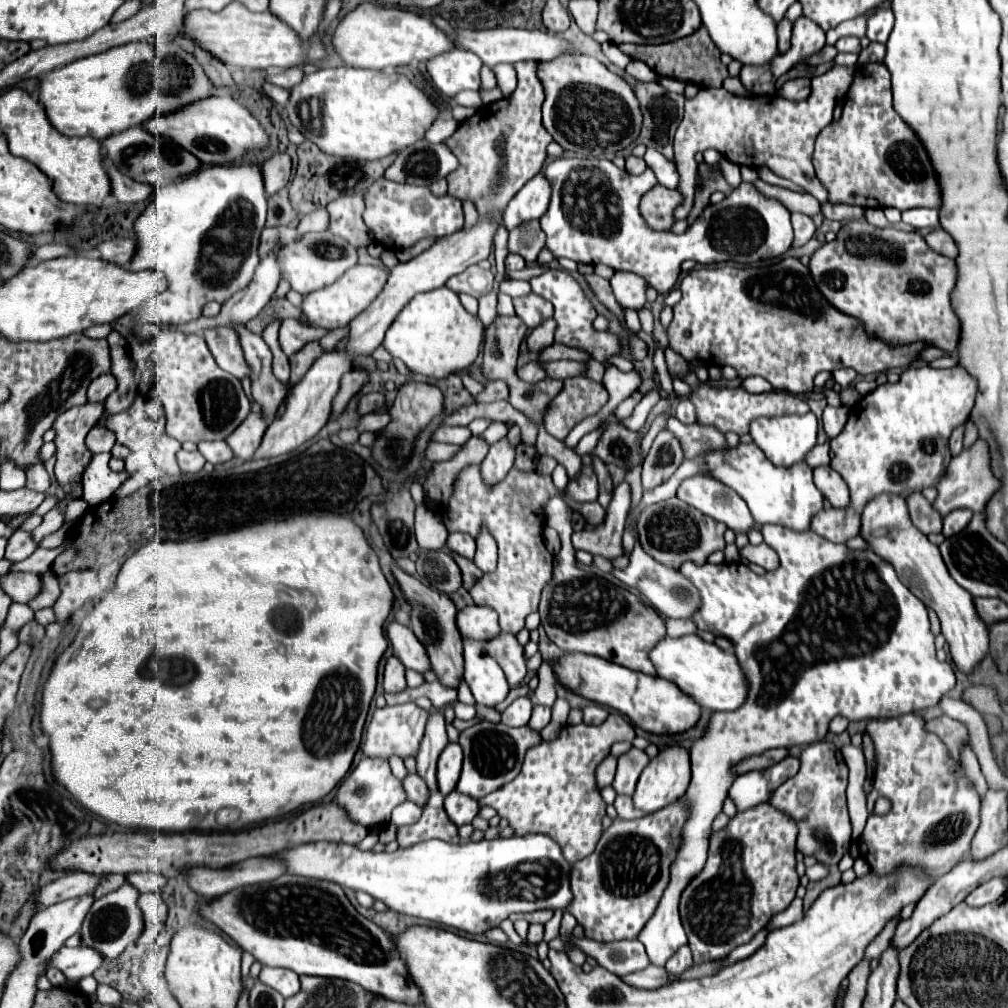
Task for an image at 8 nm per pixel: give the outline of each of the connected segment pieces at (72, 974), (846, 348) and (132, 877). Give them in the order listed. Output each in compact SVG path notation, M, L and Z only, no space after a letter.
M62 947L62 951L58 951L58 955L54 955L54 959L50 959L48 967L56 967L60 969L68 981L78 983L80 979L92 975L100 965L104 963L102 955L90 947Z
M786 257L780 263L762 269L736 269L736 267L702 267L690 271L680 283L682 299L674 307L674 319L668 327L670 347L686 361L702 359L716 363L718 367L730 365L740 379L760 375L774 389L804 395L814 389L814 377L820 371L836 371L850 367L858 375L882 373L892 367L908 367L918 361L918 353L924 343L912 343L904 347L888 347L882 341L870 339L862 325L840 311L836 311L822 293L814 287L810 271L796 257Z
M130 873L128 881L140 891L140 893L152 893L152 891L160 891L166 885L166 877L164 875L156 875L156 873Z

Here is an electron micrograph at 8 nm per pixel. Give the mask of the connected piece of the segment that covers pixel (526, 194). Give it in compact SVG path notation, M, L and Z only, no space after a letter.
M534 175L534 179L530 179L530 183L526 183L526 187L522 187L522 191L518 191L518 195L514 195L514 199L508 203L504 211L504 225L514 229L522 221L540 219L548 209L550 191L552 189L546 175Z

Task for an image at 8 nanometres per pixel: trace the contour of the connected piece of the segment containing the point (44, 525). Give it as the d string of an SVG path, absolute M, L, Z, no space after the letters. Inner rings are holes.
M56 509L48 511L48 513L44 515L44 521L42 521L34 531L32 531L34 541L39 545L46 535L50 535L50 533L58 531L62 525L64 525L64 523L62 523L62 513L60 513L60 511L56 511Z

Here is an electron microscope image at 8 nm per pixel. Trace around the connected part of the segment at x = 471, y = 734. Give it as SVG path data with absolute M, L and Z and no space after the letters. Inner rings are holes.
M480 721L460 733L460 747L464 751L464 767L460 781L456 785L458 793L470 795L474 799L482 799L484 795L496 791L510 779L514 779L520 773L524 755L530 747L538 745L540 737L530 727L506 727L502 723L488 723Z

